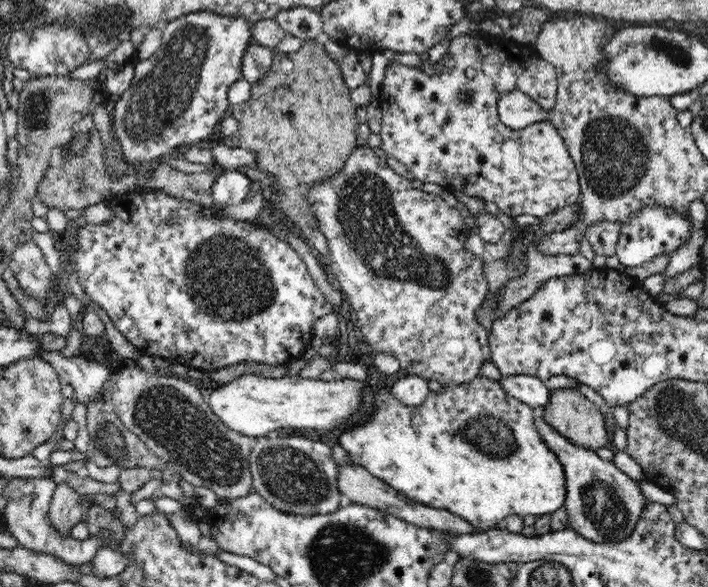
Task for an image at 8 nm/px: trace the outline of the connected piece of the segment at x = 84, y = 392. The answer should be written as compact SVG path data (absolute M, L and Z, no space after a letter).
M42 351L42 360L52 365L62 382L74 387L77 402L88 406L103 397L104 382L108 376L110 378L110 370L104 364L90 362L77 355L66 358L62 351Z

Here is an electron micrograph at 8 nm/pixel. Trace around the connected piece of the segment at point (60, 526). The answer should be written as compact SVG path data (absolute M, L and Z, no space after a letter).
M57 483L49 508L48 521L62 537L70 537L70 528L86 515L88 501L68 483Z

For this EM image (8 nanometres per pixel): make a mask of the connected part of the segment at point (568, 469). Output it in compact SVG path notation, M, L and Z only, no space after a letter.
M538 412L534 414L534 424L538 427L538 432L542 435L544 442L552 452L556 453L558 460L562 463L566 479L566 494L563 506L568 515L569 527L580 533L584 538L596 543L624 540L634 530L646 503L650 502L642 495L639 482L620 471L612 461L600 459L596 455L596 451L572 444L565 436L556 432L554 427L550 426Z

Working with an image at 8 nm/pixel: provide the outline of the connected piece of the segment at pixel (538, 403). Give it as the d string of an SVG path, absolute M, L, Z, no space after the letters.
M501 375L499 383L510 396L538 411L549 403L549 389L538 377L528 375Z

